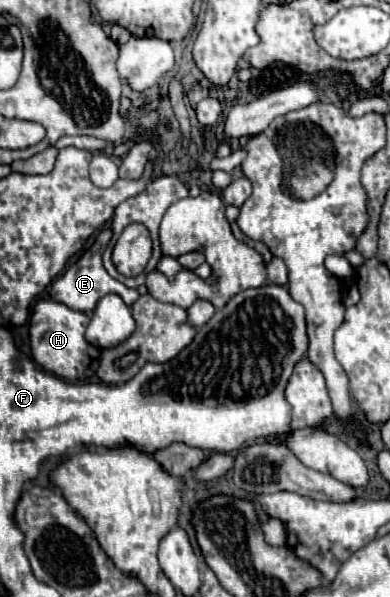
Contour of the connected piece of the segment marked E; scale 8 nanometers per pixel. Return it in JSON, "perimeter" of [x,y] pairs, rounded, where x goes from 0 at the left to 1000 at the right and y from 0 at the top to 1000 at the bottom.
{"perimeter":[[[262,384],[256,394],[246,397],[241,410],[236,410],[231,417],[221,417],[221,420],[210,424],[210,430],[205,430],[190,444],[179,444],[179,447],[169,451],[169,457],[154,461],[154,464],[133,474],[133,481],[128,481],[128,497],[133,497],[138,504],[164,508],[164,511],[174,511],[179,518],[195,518],[195,521],[215,521],[215,524],[221,524],[221,521],[236,521],[236,518],[246,514],[246,508],[251,508],[267,494],[277,494],[277,491],[308,494],[323,511],[338,511],[338,508],[354,501],[354,487],[349,487],[349,484],[328,484],[328,481],[313,477],[308,471],[287,467],[287,464],[272,457],[272,451],[262,447],[262,420],[272,417],[272,407],[282,404],[282,397],[287,397],[287,387],[282,387],[282,384]]]}

